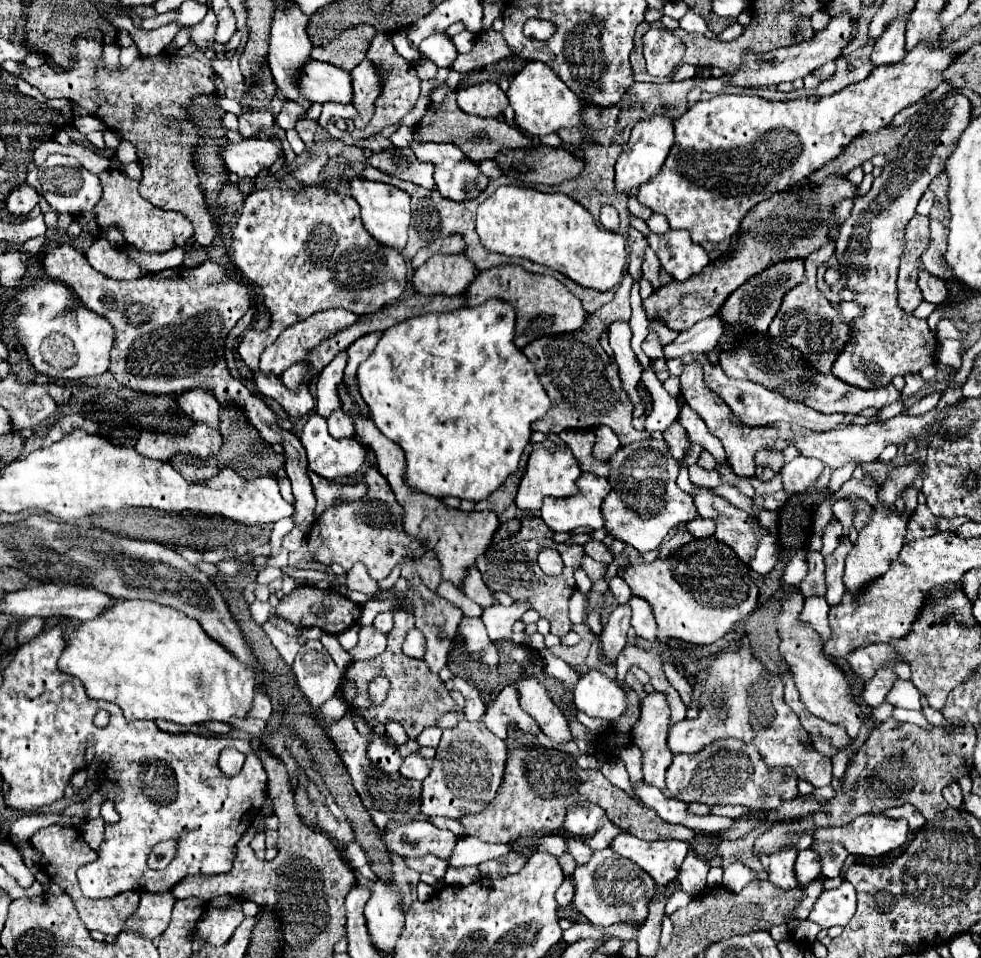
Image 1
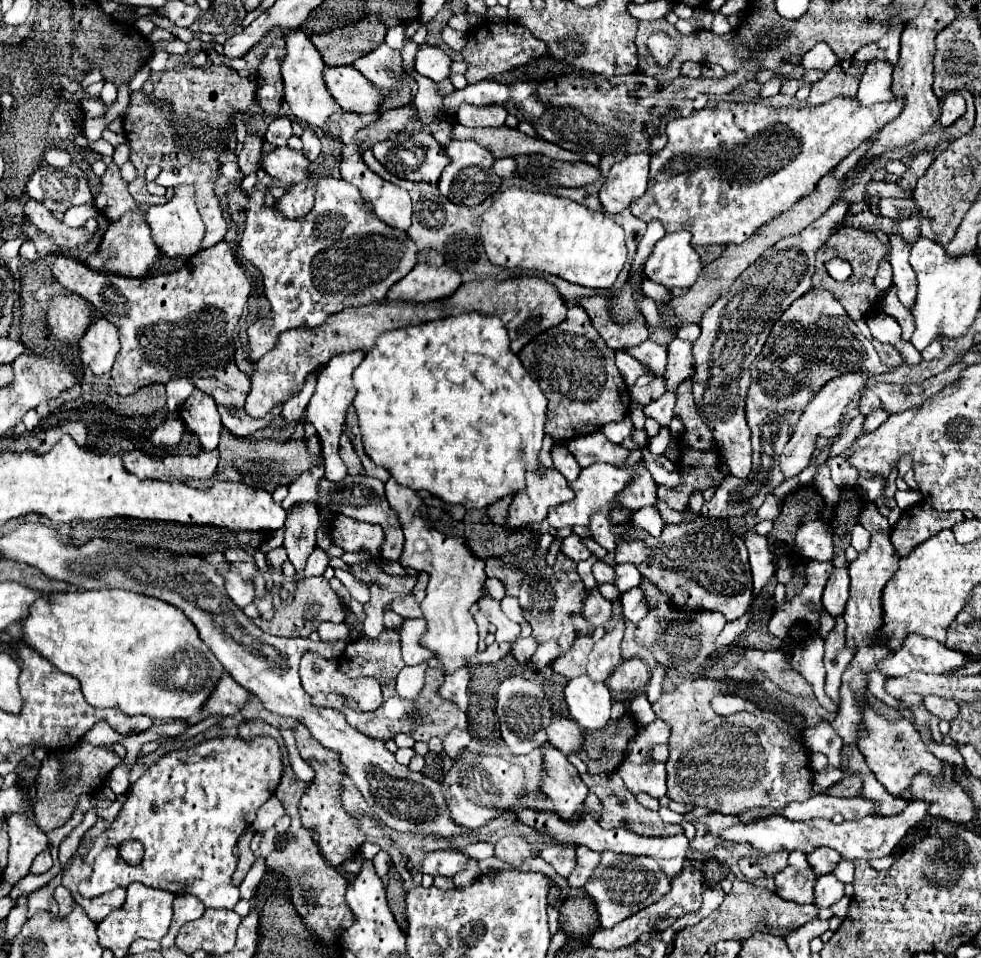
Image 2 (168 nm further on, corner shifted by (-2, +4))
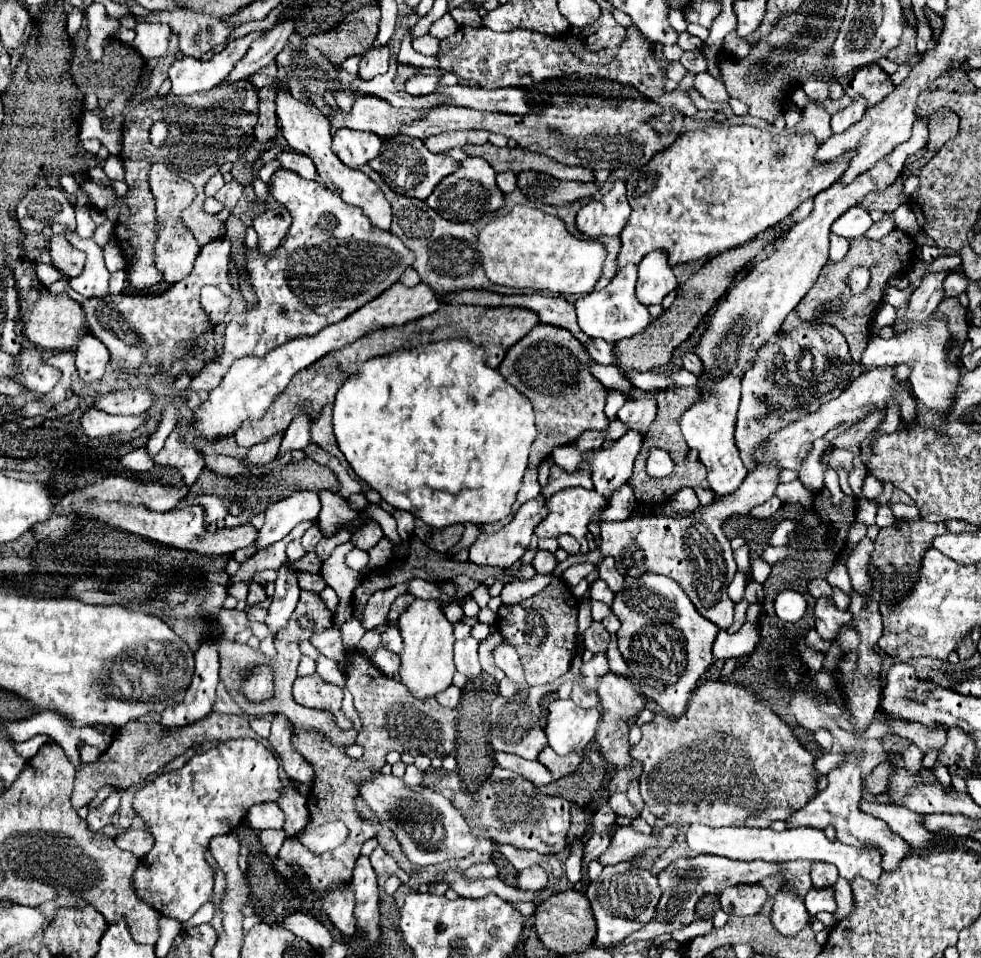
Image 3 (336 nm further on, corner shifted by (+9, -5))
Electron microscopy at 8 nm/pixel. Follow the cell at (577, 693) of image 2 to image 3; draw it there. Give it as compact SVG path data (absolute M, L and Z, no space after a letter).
M573 700L551 702L545 724L549 746L559 756L587 748L587 744L595 738L599 718L599 710L581 710Z

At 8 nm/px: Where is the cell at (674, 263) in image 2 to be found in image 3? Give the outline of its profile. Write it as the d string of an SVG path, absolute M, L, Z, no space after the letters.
M655 250L641 260L635 290L635 296L641 304L645 306L661 304L661 300L675 288L677 288L675 274L667 264L665 254L661 254L661 250Z

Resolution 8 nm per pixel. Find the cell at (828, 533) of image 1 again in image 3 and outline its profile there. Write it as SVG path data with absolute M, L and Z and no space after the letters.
M767 546L767 548L763 548L763 552L761 552L761 558L767 562L767 564L775 564L779 558L783 558L783 556L787 556L789 554L789 546L777 546L777 548L773 548L773 546Z

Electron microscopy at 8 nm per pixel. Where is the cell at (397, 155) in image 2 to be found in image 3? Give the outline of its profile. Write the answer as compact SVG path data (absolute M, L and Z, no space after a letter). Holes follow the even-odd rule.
M397 136L389 142L383 144L383 150L377 158L373 158L369 162L369 166L379 172L385 178L385 182L391 186L391 190L395 190L397 194L403 196L413 196L419 200L425 200L435 186L449 174L453 174L459 168L459 162L449 158L449 156L441 156L441 154L431 154L423 140L415 140L415 138L405 138L405 136ZM381 162L381 164L379 164Z

